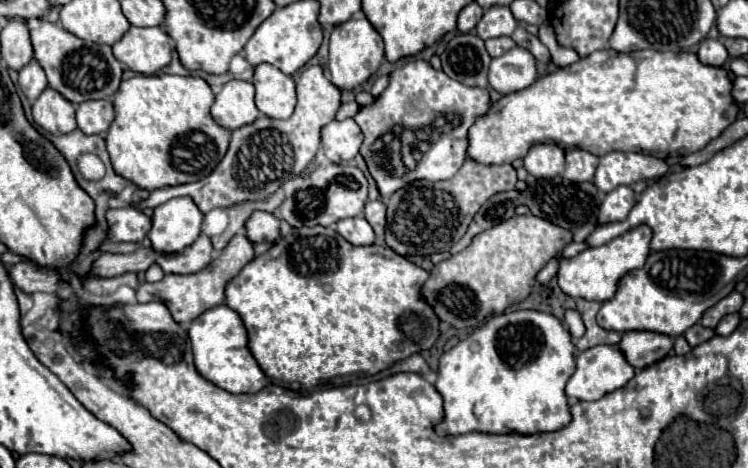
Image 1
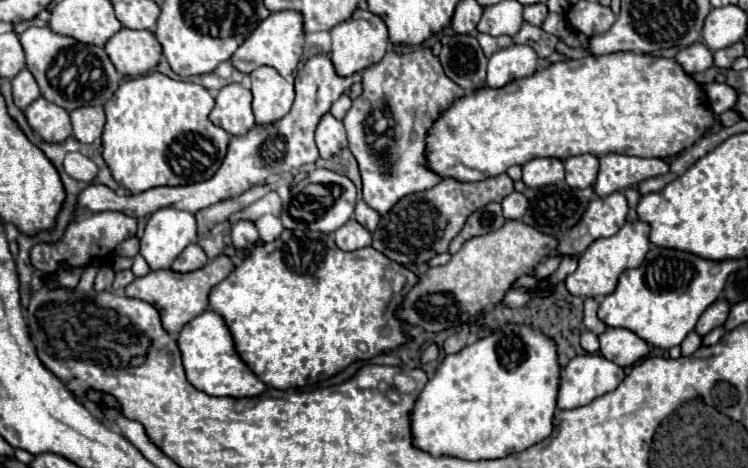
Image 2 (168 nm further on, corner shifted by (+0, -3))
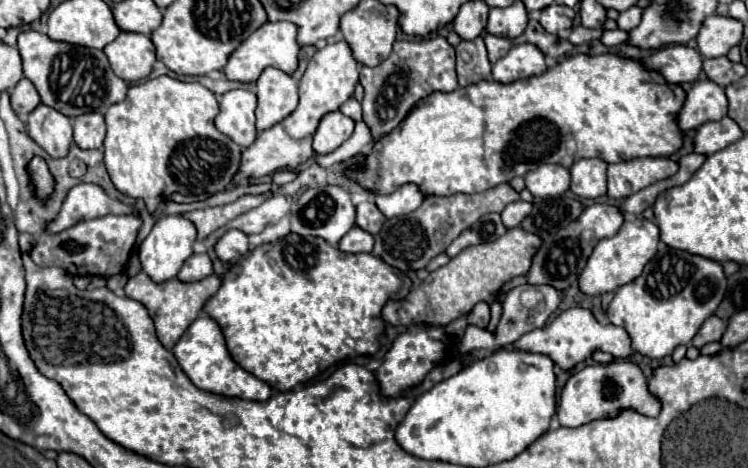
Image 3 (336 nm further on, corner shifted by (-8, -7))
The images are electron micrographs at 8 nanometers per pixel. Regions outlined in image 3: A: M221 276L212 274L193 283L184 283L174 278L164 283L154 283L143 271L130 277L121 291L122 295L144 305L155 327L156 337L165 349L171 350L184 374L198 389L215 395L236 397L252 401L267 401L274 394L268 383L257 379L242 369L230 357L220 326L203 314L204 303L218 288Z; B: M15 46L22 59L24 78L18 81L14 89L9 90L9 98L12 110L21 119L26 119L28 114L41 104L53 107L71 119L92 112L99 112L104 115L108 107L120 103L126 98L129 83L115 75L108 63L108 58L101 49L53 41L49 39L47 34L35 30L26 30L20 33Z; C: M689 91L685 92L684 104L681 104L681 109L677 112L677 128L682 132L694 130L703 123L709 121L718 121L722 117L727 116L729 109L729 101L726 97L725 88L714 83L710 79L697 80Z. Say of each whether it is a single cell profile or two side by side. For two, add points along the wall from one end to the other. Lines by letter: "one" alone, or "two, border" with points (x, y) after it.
A: two, border (202, 314), (183, 331), (171, 349)
B: two, border (24, 77), (35, 88), (41, 103)
C: one

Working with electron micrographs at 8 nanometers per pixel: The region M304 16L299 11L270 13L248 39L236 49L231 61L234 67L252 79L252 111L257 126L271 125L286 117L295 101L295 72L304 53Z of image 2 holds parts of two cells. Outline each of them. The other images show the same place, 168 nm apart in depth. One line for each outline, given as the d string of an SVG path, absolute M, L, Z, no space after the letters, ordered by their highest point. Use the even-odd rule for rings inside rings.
M284 10L270 13L248 39L236 49L231 61L234 67L242 73L250 74L258 67L274 67L282 77L294 77L298 64L304 53L304 16L299 11Z
M263 66L249 74L252 79L251 93L253 96L252 111L257 126L271 125L286 117L295 101L295 82L290 77L282 77L274 67Z

